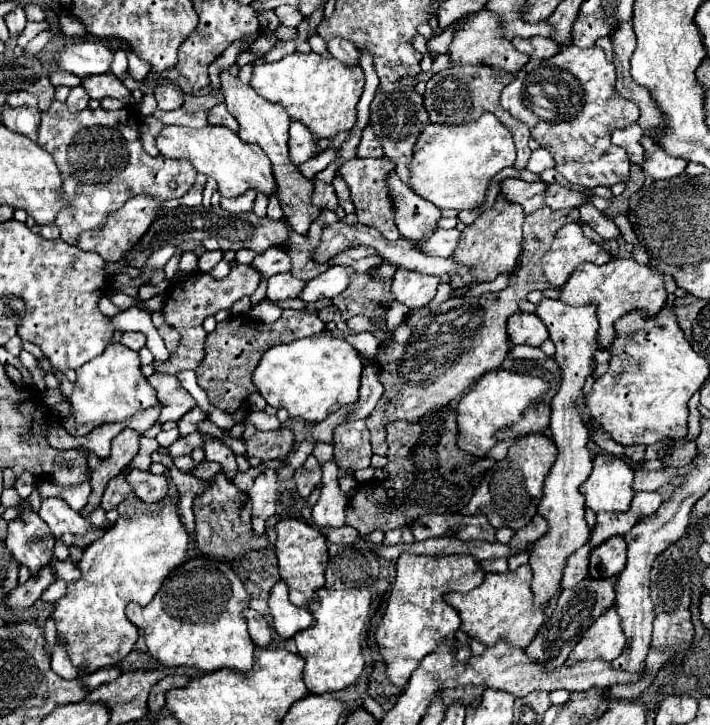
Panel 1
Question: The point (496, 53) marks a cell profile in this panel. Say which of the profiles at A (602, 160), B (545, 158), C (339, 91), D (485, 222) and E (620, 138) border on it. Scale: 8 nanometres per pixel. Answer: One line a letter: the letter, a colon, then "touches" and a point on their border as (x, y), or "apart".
A: touches (523, 66)
B: apart
C: apart
D: apart
E: apart

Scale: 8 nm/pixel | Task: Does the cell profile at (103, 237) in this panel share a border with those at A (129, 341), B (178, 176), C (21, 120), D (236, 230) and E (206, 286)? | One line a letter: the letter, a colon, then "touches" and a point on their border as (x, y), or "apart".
A: apart
B: touches (117, 209)
C: apart
D: touches (138, 240)
E: apart

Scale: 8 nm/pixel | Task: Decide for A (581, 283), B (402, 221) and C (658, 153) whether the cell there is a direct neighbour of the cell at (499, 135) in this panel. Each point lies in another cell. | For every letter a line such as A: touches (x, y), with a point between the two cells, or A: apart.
A: apart
B: touches (424, 198)
C: apart

